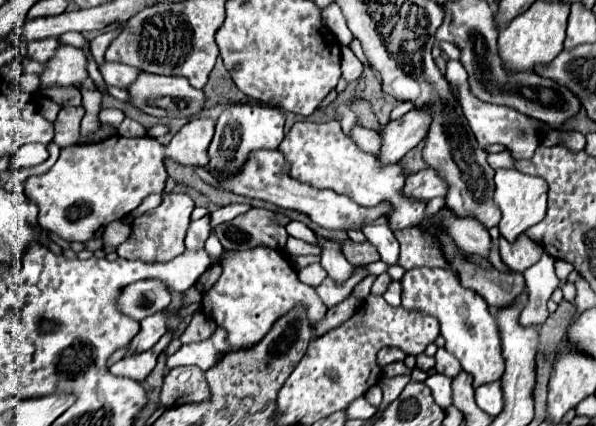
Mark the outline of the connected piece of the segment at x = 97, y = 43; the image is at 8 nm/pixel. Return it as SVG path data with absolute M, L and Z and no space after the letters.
M120 24L117 29L101 34L92 40L92 56L94 57L98 66L105 61L104 55L108 46L113 41L113 39L121 33L124 27L125 24Z

